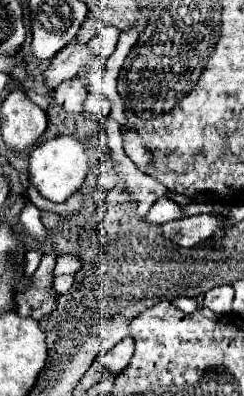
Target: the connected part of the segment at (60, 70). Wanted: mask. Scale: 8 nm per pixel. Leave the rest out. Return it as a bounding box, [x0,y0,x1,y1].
[44,43,90,89]

